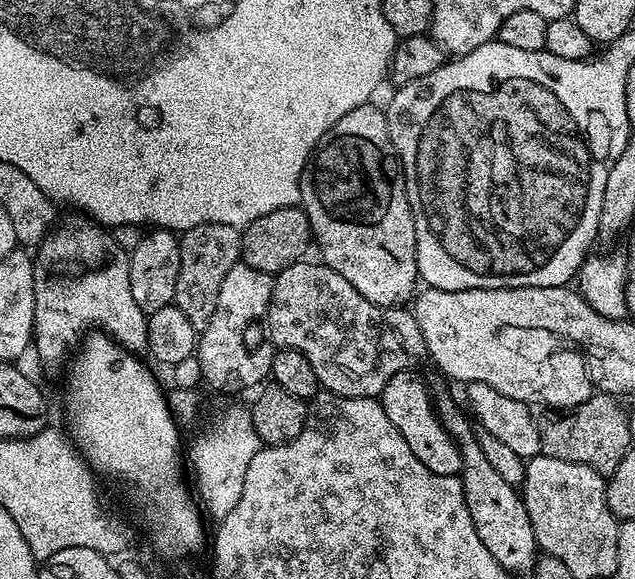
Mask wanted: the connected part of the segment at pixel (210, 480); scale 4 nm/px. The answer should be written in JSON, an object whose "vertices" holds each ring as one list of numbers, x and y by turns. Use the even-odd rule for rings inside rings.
{"vertices":[[247,407,228,408,217,418,213,428,206,429,197,438,192,453,189,456,187,453,186,460,190,465,191,475,192,472,196,475,195,495,203,511,209,517,213,516,213,521,224,520,226,514,230,514,230,510,238,506,238,498,242,498,242,486,246,482,246,470,260,447,262,445,258,438,258,430,254,430,251,411]]}

